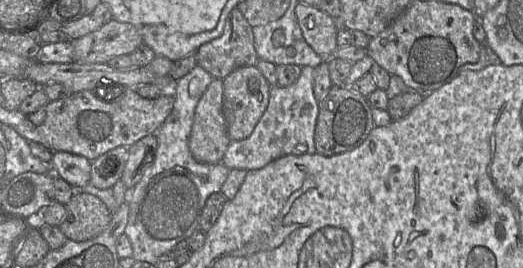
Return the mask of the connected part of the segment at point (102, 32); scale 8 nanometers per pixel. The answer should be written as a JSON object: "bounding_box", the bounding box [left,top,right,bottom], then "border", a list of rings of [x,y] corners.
{"bounding_box":[71,19,143,64],"border":[[[115,19],[89,34],[71,41],[73,61],[86,64],[106,64],[115,56],[130,55],[143,43],[135,26]]]}

